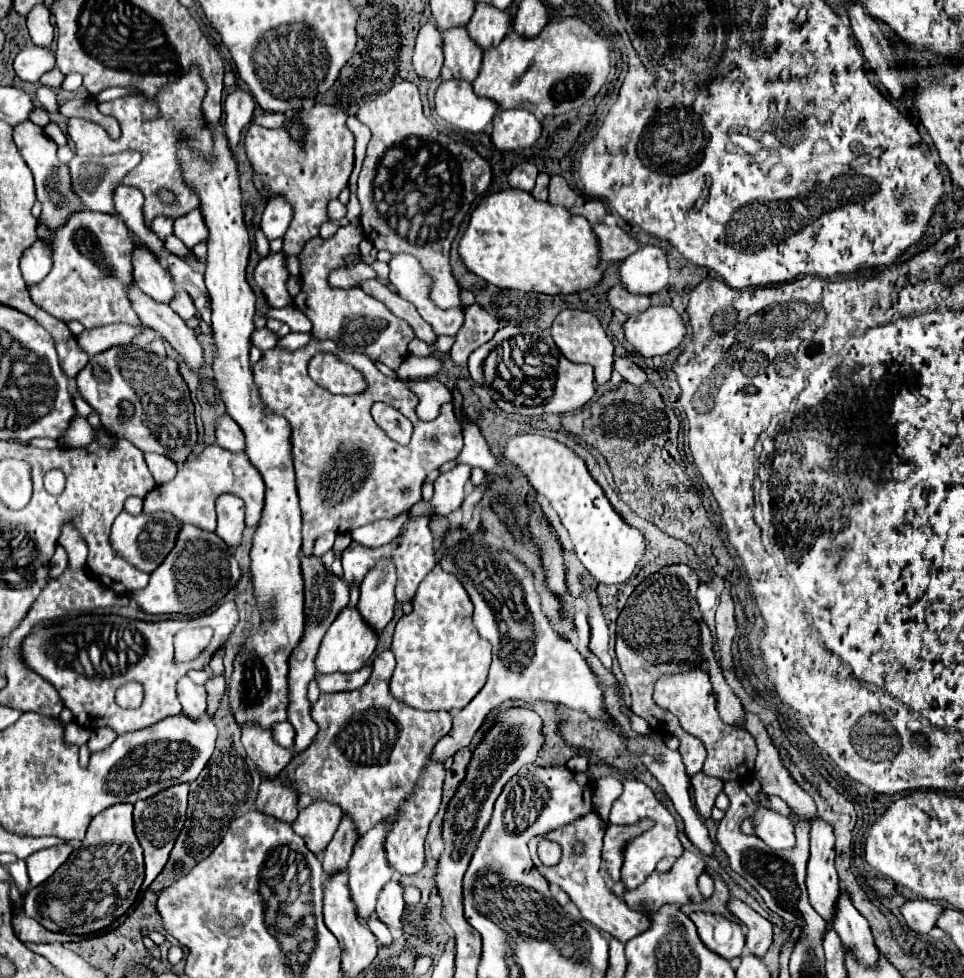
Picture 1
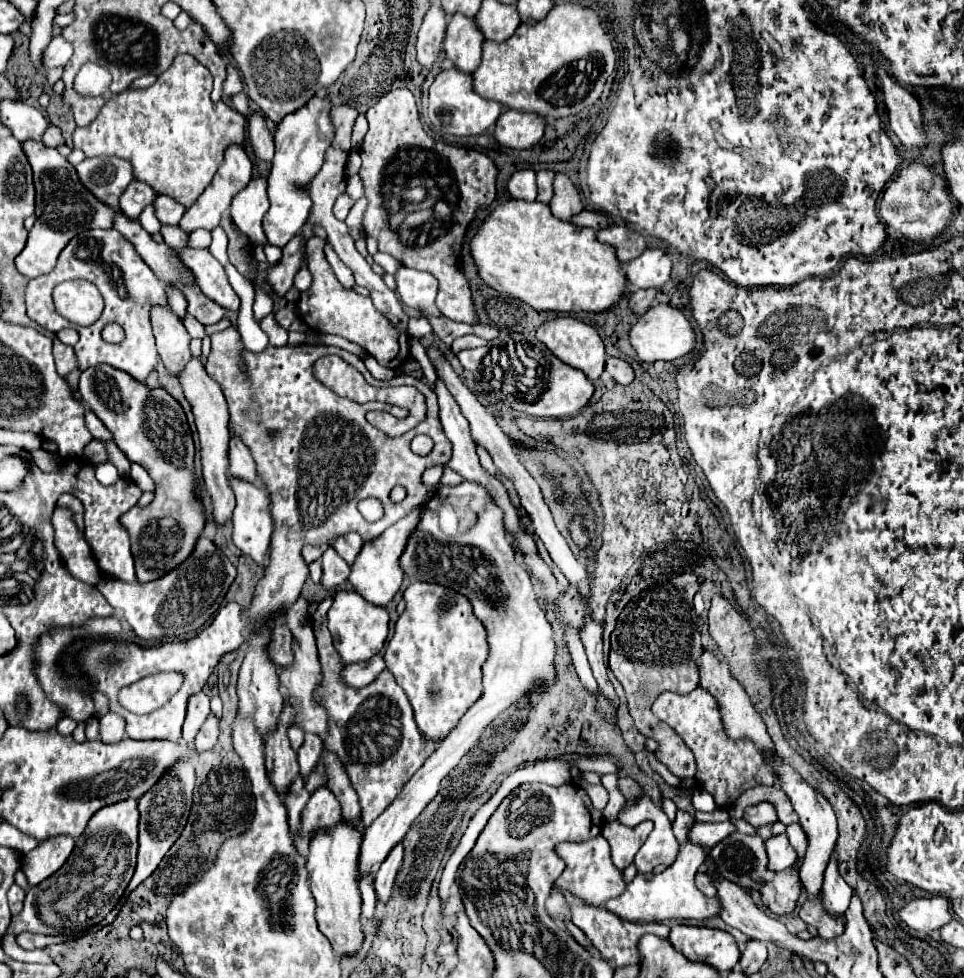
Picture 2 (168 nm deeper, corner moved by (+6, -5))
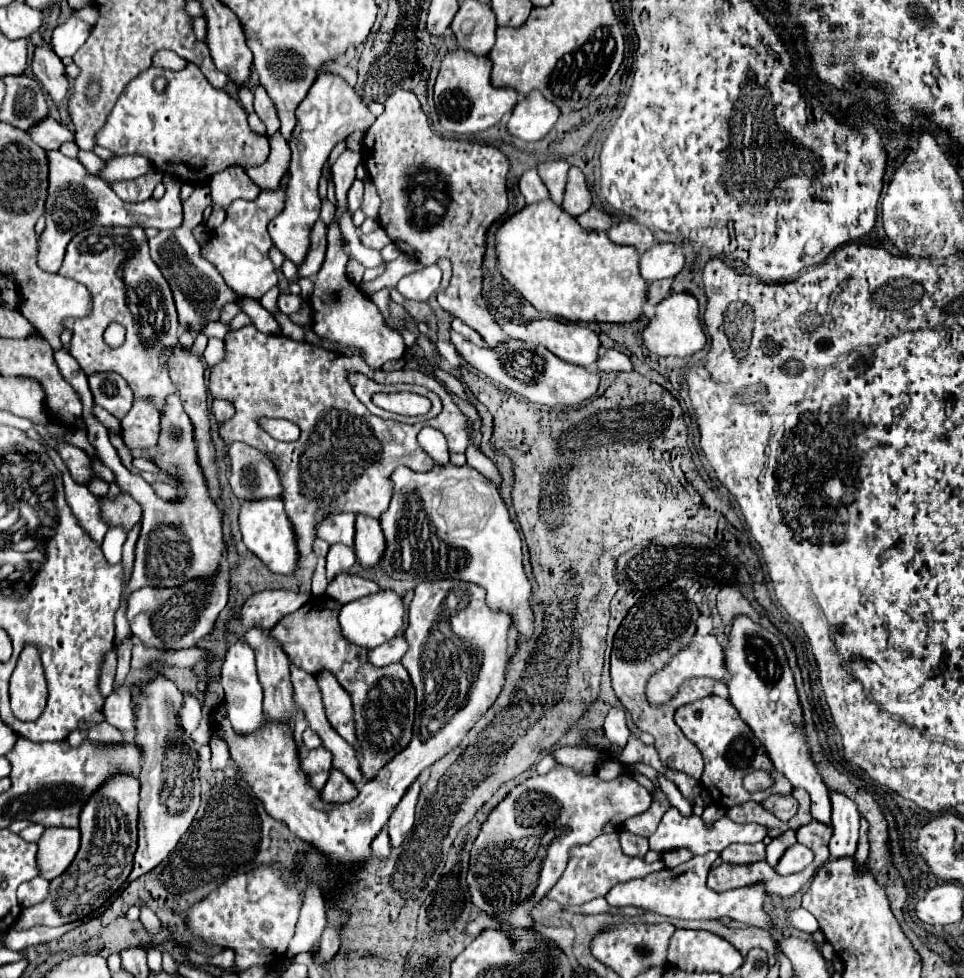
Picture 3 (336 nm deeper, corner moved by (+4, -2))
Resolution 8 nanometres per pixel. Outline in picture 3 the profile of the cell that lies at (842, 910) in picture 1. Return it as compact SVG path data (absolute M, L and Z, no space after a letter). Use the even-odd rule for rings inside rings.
M829 791L829 797L831 797L831 825L833 825L833 837L829 843L831 857L839 859L855 855L859 839L857 805L837 791Z

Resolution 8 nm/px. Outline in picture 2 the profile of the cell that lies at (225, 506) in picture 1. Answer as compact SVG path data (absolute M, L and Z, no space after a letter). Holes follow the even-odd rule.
M193 356L185 368L177 374L183 394L187 402L191 404L197 432L199 432L199 442L201 442L201 464L203 464L203 480L205 480L205 490L211 496L211 518L217 526L225 526L233 518L233 508L235 508L235 496L233 490L229 488L229 464L227 464L227 444L229 444L229 412L227 412L227 402L221 392L221 388L207 376L203 362Z

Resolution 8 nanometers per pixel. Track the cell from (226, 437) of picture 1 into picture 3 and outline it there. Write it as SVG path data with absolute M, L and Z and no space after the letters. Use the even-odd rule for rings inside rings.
M233 443L229 447L229 465L229 485L237 499L257 501L281 497L283 487L279 483L279 473L273 461L261 451L247 447L243 443Z

